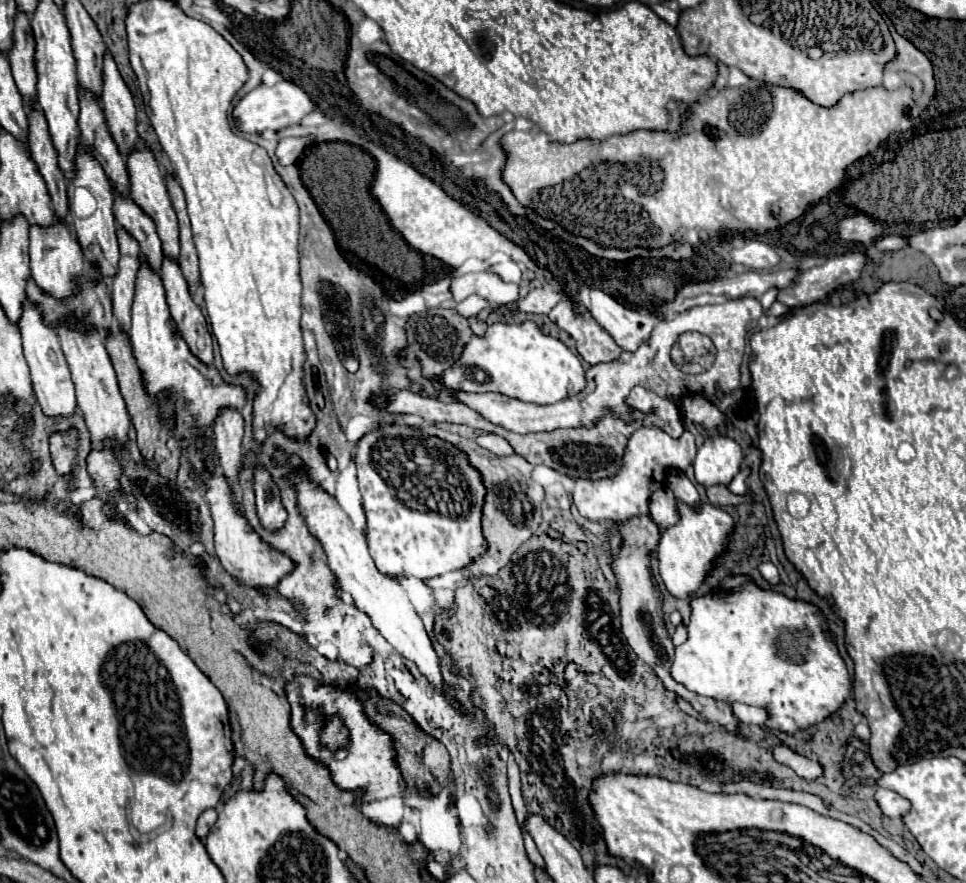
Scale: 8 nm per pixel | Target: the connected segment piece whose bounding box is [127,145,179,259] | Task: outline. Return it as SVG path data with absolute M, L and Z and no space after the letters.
M137 145L135 149L131 149L131 153L127 155L127 171L129 171L129 195L131 199L155 221L157 225L157 235L163 243L163 253L177 259L179 257L179 227L177 227L177 215L175 209L171 205L167 187L165 187L165 177L153 157L153 151L149 147L141 147Z

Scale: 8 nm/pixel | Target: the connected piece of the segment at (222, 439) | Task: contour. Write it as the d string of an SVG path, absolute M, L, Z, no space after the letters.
M225 407L215 419L215 451L221 463L221 471L231 487L237 487L237 473L241 469L241 437L243 437L243 417L237 409Z

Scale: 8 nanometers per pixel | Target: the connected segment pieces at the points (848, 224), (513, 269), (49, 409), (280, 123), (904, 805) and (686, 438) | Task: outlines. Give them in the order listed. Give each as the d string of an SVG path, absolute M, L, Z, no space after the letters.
M855 213L851 217L845 217L838 225L839 236L847 242L861 242L865 245L870 244L882 235L882 224L873 221L871 217L863 215L863 213Z
M503 261L503 263L495 263L489 267L489 271L497 273L503 281L509 281L509 283L519 283L521 281L521 269L515 261Z
M29 299L23 303L23 315L19 319L19 331L23 337L23 353L31 371L31 381L33 381L33 391L43 407L45 415L63 415L63 417L71 417L75 413L77 407L77 399L75 399L75 387L69 375L69 367L63 355L63 349L59 345L59 337L53 325L43 323L43 315L37 309L35 303L31 303Z
M279 81L273 87L259 85L251 93L247 93L237 103L237 107L233 109L233 117L237 121L239 131L243 131L243 133L263 133L265 129L279 131L283 127L297 125L309 111L313 111L313 107L315 107L315 103L309 99L309 95L299 85L295 85L291 81Z
M881 787L875 791L875 801L877 801L881 813L887 815L887 817L901 817L901 815L907 813L909 807L911 807L911 803L909 803L907 799L903 799L903 797L897 795L895 791L881 789Z
M657 425L653 427L639 427L631 435L627 443L627 451L623 453L623 467L611 479L575 479L573 489L573 503L577 505L579 513L591 521L623 521L635 515L649 515L647 509L647 493L653 493L655 479L665 477L667 469L685 471L691 461L695 459L697 447L695 437L689 429L683 431L679 439L673 439Z

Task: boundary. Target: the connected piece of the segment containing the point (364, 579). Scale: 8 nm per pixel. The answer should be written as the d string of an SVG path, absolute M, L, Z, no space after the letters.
M275 449L275 453L271 455L271 461L275 467L283 467L287 465L291 471L287 475L289 479L289 485L295 489L297 493L297 509L299 513L303 515L307 527L309 527L309 533L321 543L325 555L327 555L327 565L331 569L331 573L337 577L337 583L339 583L339 589L343 593L349 593L355 607L359 607L359 611L363 611L369 619L371 619L371 625L409 661L413 661L419 669L419 673L423 677L427 677L427 681L435 687L437 693L441 693L445 699L451 701L451 705L455 709L465 709L463 707L463 701L459 701L453 693L453 685L447 685L443 681L443 675L441 675L441 659L433 647L433 641L431 637L427 635L425 631L425 625L421 621L421 617L415 613L405 589L381 575L369 555L369 549L367 549L367 543L365 543L365 537L359 529L353 527L349 515L341 509L341 505L337 503L337 499L333 495L329 495L327 491L323 491L323 487L319 487L317 483L309 481L307 477L307 467L303 463L303 459L299 455L287 455L283 449Z

